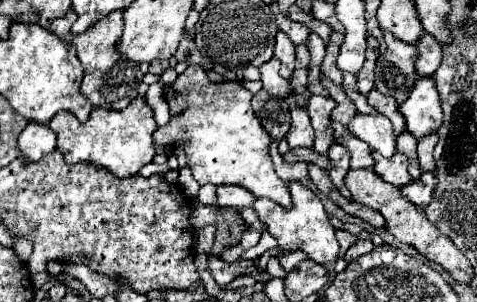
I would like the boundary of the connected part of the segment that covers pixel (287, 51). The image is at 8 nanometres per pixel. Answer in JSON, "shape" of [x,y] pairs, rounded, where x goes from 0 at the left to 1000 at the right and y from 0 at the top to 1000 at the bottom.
{"shape":[[[583,103],[579,116],[579,156],[574,156],[574,189],[591,202],[591,228],[587,228],[587,248],[608,262],[612,242],[616,242],[616,202],[621,202],[621,162],[616,149],[608,142],[608,129]]]}

